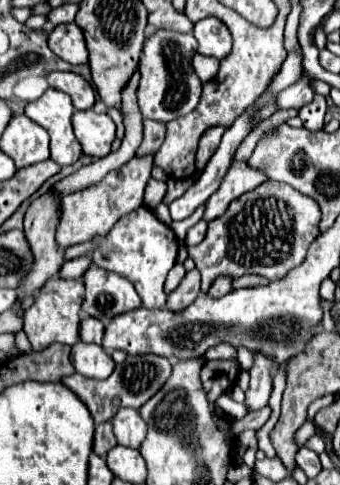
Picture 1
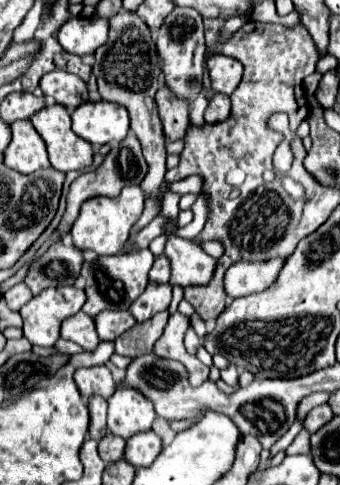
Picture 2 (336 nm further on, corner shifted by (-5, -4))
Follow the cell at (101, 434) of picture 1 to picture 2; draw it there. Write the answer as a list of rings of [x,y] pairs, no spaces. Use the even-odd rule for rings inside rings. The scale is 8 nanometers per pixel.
[[[106,434],[102,440],[100,440],[100,446],[98,446],[98,452],[100,452],[100,458],[110,464],[110,462],[116,462],[124,456],[124,446],[126,446],[126,440],[120,438],[120,436],[114,436],[114,434]]]

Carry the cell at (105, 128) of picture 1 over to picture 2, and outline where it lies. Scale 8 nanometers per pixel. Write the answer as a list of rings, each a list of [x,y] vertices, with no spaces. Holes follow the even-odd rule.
[[[106,100],[86,102],[72,112],[72,130],[90,144],[120,142],[128,134],[128,112]]]

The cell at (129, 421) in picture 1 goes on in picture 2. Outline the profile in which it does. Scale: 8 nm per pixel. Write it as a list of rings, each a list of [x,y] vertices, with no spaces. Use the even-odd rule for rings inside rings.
[[[118,386],[108,398],[108,430],[124,440],[132,438],[134,434],[148,432],[154,418],[156,414],[152,402],[138,390]]]

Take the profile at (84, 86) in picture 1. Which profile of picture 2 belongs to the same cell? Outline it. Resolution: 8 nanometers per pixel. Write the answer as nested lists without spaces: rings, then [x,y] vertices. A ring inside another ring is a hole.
[[[64,70],[48,72],[40,80],[40,88],[46,96],[54,98],[58,104],[64,104],[70,110],[74,110],[80,104],[90,100],[86,82],[80,80],[76,74],[70,74],[70,72],[64,72]]]

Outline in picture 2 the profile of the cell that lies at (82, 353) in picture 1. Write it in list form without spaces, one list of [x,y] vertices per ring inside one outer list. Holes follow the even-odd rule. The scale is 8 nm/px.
[[[106,364],[92,366],[92,368],[80,368],[74,372],[76,386],[84,398],[98,394],[102,398],[110,398],[116,390],[116,380],[112,378],[112,372]]]

